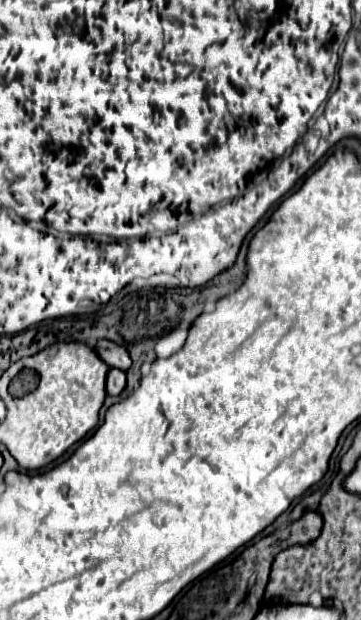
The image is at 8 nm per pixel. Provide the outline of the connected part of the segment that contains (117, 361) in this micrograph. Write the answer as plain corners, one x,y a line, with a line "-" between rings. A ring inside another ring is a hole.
98,340
96,342
96,352
100,354
100,358
110,366
110,368
118,368
118,370
128,370
132,366
132,358
128,354
128,350
124,350
124,346
116,344
116,342
108,342
108,340

